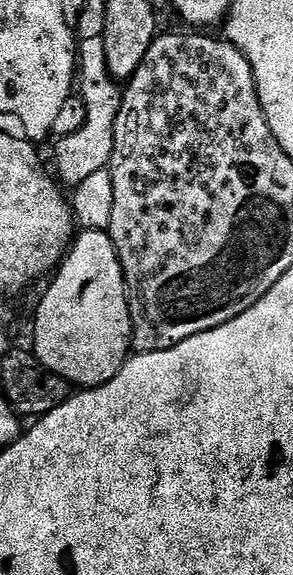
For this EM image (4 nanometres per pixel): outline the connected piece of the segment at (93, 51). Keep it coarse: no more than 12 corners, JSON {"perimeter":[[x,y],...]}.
{"perimeter":[[103,37],[79,43],[84,125],[56,144],[54,169],[75,186],[107,169],[121,85]]}

